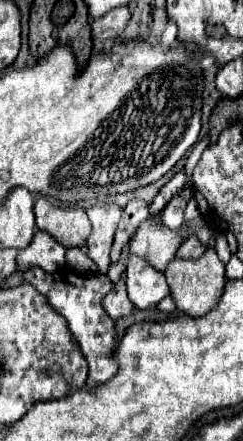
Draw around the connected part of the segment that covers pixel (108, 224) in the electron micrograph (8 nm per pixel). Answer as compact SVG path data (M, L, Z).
M101 203L101 205L89 207L87 215L93 225L91 237L87 241L89 257L97 263L99 273L107 273L107 267L111 265L109 251L111 251L113 235L121 221L121 207L115 203Z

